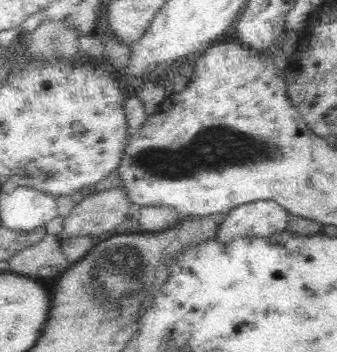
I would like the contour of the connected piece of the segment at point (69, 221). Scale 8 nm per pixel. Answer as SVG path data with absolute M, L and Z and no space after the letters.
M122 184L114 190L84 193L63 220L57 239L60 243L76 236L94 236L100 240L98 234L114 232L125 220L131 204Z

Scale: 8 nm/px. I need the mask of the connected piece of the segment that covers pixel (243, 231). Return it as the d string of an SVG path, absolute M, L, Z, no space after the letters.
M273 200L244 203L227 213L214 237L226 244L238 236L272 236L285 230L289 218L289 212Z

